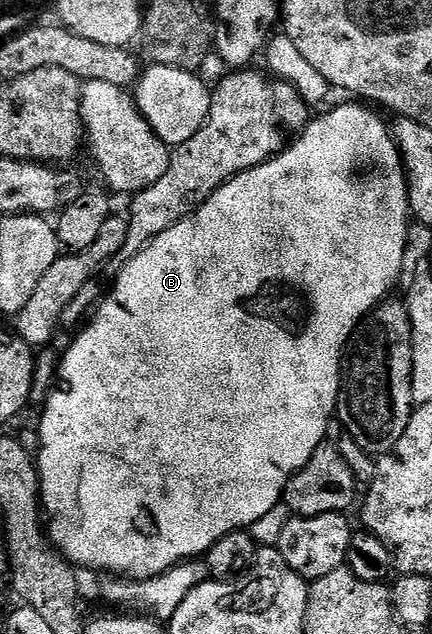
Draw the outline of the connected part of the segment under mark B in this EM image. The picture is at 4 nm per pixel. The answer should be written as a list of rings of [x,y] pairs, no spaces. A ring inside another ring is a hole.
[[[351,103],[351,104],[355,104],[355,105],[339,105],[339,106],[337,106],[337,107],[336,107],[336,109],[331,109],[331,110],[329,110],[329,111],[328,111],[328,113],[323,113],[323,114],[321,114],[321,115],[320,115],[320,117],[319,117],[319,118],[317,118],[317,119],[316,119],[316,121],[315,121],[315,118],[314,118],[314,119],[311,119],[311,120],[308,120],[308,122],[307,122],[307,126],[306,126],[306,127],[304,127],[304,129],[303,129],[303,132],[302,132],[302,133],[300,133],[300,134],[298,134],[298,136],[296,136],[296,137],[295,137],[295,138],[294,138],[294,140],[292,140],[292,141],[291,141],[291,142],[290,142],[290,144],[288,144],[288,146],[287,146],[287,148],[286,148],[286,149],[284,149],[284,150],[283,150],[283,152],[282,152],[282,153],[278,153],[278,155],[276,155],[276,157],[273,157],[273,158],[271,158],[271,160],[269,160],[269,161],[267,161],[267,162],[265,162],[265,164],[264,164],[264,165],[258,165],[258,166],[257,166],[257,167],[253,167],[253,168],[252,168],[252,169],[246,169],[246,171],[245,171],[245,172],[244,172],[244,173],[238,173],[238,174],[237,174],[237,175],[236,175],[236,176],[235,176],[235,177],[233,177],[233,178],[231,178],[231,180],[229,180],[229,181],[226,181],[226,182],[225,182],[225,184],[224,184],[224,185],[222,185],[222,187],[220,187],[220,188],[219,188],[219,190],[217,190],[217,191],[216,191],[216,192],[215,192],[215,193],[214,193],[214,195],[213,195],[213,196],[212,196],[212,197],[211,197],[211,198],[210,198],[210,199],[208,199],[208,200],[207,200],[207,201],[206,201],[206,202],[205,202],[205,203],[204,203],[204,205],[201,205],[201,206],[199,206],[199,208],[198,208],[198,209],[196,209],[196,210],[195,210],[195,212],[193,212],[193,213],[190,213],[190,214],[189,214],[189,215],[188,215],[188,216],[187,216],[187,217],[186,217],[186,218],[185,218],[185,219],[181,219],[181,220],[180,220],[180,221],[178,221],[178,222],[177,222],[177,224],[175,224],[175,225],[174,225],[174,226],[173,226],[173,227],[169,227],[169,228],[168,228],[168,229],[167,229],[167,230],[166,230],[166,231],[165,231],[165,232],[164,232],[164,233],[159,233],[159,234],[158,234],[158,235],[156,235],[156,237],[154,237],[154,239],[153,239],[153,240],[151,240],[151,241],[150,241],[150,243],[149,243],[149,244],[147,244],[147,246],[145,246],[145,247],[144,247],[144,249],[142,249],[142,250],[141,250],[141,252],[139,252],[139,253],[138,253],[138,254],[137,254],[137,256],[135,256],[135,257],[132,257],[132,258],[131,258],[131,260],[130,260],[130,261],[128,261],[128,262],[126,262],[126,264],[124,264],[124,265],[123,265],[123,266],[122,266],[122,268],[123,268],[123,270],[121,270],[121,271],[120,271],[120,273],[119,273],[119,278],[117,278],[117,279],[116,279],[116,281],[115,281],[115,286],[113,286],[113,287],[112,287],[112,289],[111,289],[111,294],[109,294],[109,295],[108,295],[108,297],[107,297],[107,298],[105,298],[105,299],[104,299],[104,301],[103,301],[103,302],[101,302],[101,303],[100,303],[100,305],[99,305],[99,310],[97,310],[97,311],[96,311],[96,313],[95,313],[95,318],[93,318],[93,319],[92,319],[92,321],[91,321],[91,322],[89,322],[89,323],[88,323],[88,325],[87,325],[87,326],[85,326],[85,327],[84,327],[84,329],[83,329],[83,330],[81,330],[81,331],[80,331],[80,333],[79,333],[79,334],[77,334],[77,335],[76,335],[76,337],[75,337],[75,342],[73,342],[73,343],[72,343],[72,345],[71,345],[71,346],[69,346],[69,347],[68,347],[68,349],[67,349],[67,354],[65,354],[65,355],[64,355],[64,357],[61,357],[61,364],[60,364],[60,365],[59,365],[59,366],[58,366],[58,369],[57,369],[57,377],[58,377],[58,380],[60,380],[60,379],[61,379],[61,380],[63,380],[63,382],[61,382],[61,383],[60,383],[60,385],[59,385],[59,389],[55,389],[55,390],[53,390],[53,391],[52,391],[52,393],[51,393],[51,398],[49,398],[49,399],[48,399],[48,401],[47,401],[47,406],[45,406],[45,407],[44,407],[44,409],[43,409],[43,418],[41,418],[41,419],[40,419],[40,421],[39,421],[39,453],[38,453],[38,452],[37,452],[37,464],[38,464],[38,466],[39,466],[39,496],[40,496],[40,498],[41,498],[41,500],[42,500],[42,503],[43,503],[43,507],[44,507],[44,510],[45,510],[45,517],[46,517],[46,520],[47,520],[47,521],[48,521],[48,522],[49,522],[49,536],[50,536],[50,538],[51,538],[51,541],[52,541],[52,543],[53,543],[53,544],[55,544],[55,547],[56,547],[56,549],[58,549],[58,550],[59,550],[59,554],[61,554],[61,555],[62,555],[62,556],[63,556],[63,558],[64,558],[64,559],[65,559],[65,560],[67,560],[67,561],[70,561],[70,562],[71,562],[71,564],[72,564],[72,566],[75,566],[75,567],[78,567],[78,568],[79,568],[79,569],[80,569],[80,570],[82,570],[82,569],[81,569],[81,568],[83,568],[83,569],[96,569],[96,571],[97,571],[97,572],[99,572],[99,573],[109,573],[109,574],[107,574],[107,575],[114,575],[114,576],[115,576],[115,577],[116,577],[116,578],[131,578],[131,579],[133,579],[133,580],[149,580],[149,578],[150,578],[150,577],[153,577],[153,576],[159,576],[159,575],[161,575],[161,574],[162,574],[162,573],[163,573],[163,572],[167,572],[167,571],[169,571],[169,570],[170,570],[170,569],[171,569],[171,568],[173,568],[173,567],[174,567],[174,566],[175,566],[175,565],[180,565],[180,564],[182,564],[182,563],[183,563],[183,562],[185,562],[185,561],[190,561],[190,560],[192,560],[192,559],[199,559],[199,558],[202,558],[202,557],[203,557],[203,556],[204,556],[204,555],[205,555],[205,554],[207,554],[207,553],[208,553],[208,552],[209,552],[209,551],[210,551],[210,550],[211,550],[211,548],[212,548],[212,547],[213,547],[213,543],[217,543],[217,542],[218,542],[218,541],[220,541],[220,539],[222,539],[222,538],[223,538],[223,537],[224,537],[224,536],[225,536],[225,535],[229,535],[229,534],[230,534],[230,533],[237,533],[237,532],[240,532],[240,531],[247,531],[247,530],[250,530],[250,527],[251,527],[251,525],[252,525],[252,524],[253,524],[253,523],[257,523],[257,519],[262,519],[262,517],[263,517],[263,516],[264,516],[264,515],[265,515],[265,514],[267,514],[267,512],[268,512],[268,511],[270,511],[270,509],[272,509],[272,507],[277,507],[277,506],[278,506],[278,505],[280,505],[280,504],[281,504],[281,502],[282,502],[282,499],[283,499],[283,492],[284,492],[284,491],[285,491],[285,487],[286,487],[286,486],[287,486],[287,484],[288,484],[288,483],[289,483],[289,479],[290,479],[290,478],[291,478],[291,477],[292,477],[292,476],[293,476],[293,474],[294,474],[294,473],[296,473],[296,472],[297,472],[297,471],[301,471],[301,467],[305,467],[305,463],[309,463],[309,455],[313,455],[313,451],[317,451],[317,447],[318,447],[318,446],[319,446],[319,445],[322,445],[322,444],[324,444],[324,441],[325,441],[325,438],[326,438],[326,437],[327,437],[327,425],[328,425],[328,424],[329,424],[329,423],[330,423],[330,422],[331,422],[331,421],[332,421],[332,420],[333,420],[333,414],[334,414],[334,413],[335,413],[335,412],[336,412],[336,409],[337,409],[337,406],[338,406],[338,404],[339,404],[339,379],[340,379],[340,376],[341,376],[341,362],[342,362],[342,359],[343,359],[343,355],[344,355],[344,352],[345,352],[345,350],[346,350],[346,347],[347,347],[347,342],[348,342],[348,341],[350,341],[350,339],[351,339],[351,335],[352,335],[352,333],[354,333],[354,332],[355,332],[355,330],[356,330],[356,328],[357,328],[357,326],[358,326],[358,325],[359,325],[359,324],[360,324],[360,322],[362,322],[362,321],[363,321],[363,320],[364,320],[364,318],[366,318],[366,317],[367,317],[367,316],[368,316],[368,314],[370,314],[370,313],[371,313],[371,312],[372,312],[372,310],[374,310],[374,308],[375,308],[375,306],[376,306],[376,305],[378,305],[378,304],[379,304],[379,302],[380,302],[380,301],[382,301],[382,300],[384,300],[384,298],[386,298],[386,297],[387,297],[387,296],[388,296],[388,294],[390,294],[390,293],[387,293],[387,292],[389,292],[389,291],[390,291],[390,289],[391,289],[391,288],[393,288],[393,287],[394,287],[394,285],[395,285],[395,284],[397,284],[397,283],[398,283],[398,281],[399,281],[399,276],[401,276],[401,275],[402,275],[402,273],[403,273],[403,260],[405,260],[405,259],[406,259],[406,257],[407,257],[407,221],[408,221],[408,222],[410,222],[410,221],[411,221],[411,220],[412,220],[412,216],[411,216],[411,204],[410,204],[410,203],[409,203],[409,195],[408,195],[408,194],[407,194],[407,171],[406,171],[406,169],[404,169],[404,168],[403,168],[403,155],[402,155],[402,153],[400,153],[400,152],[399,152],[399,148],[398,148],[398,147],[396,147],[396,146],[395,146],[395,138],[394,138],[394,136],[393,136],[393,133],[392,133],[392,130],[391,130],[391,129],[390,129],[390,128],[389,128],[389,125],[388,125],[388,122],[387,122],[387,125],[386,125],[386,123],[385,123],[385,122],[383,122],[383,121],[382,121],[382,119],[381,119],[381,118],[379,118],[379,117],[378,117],[378,115],[377,115],[377,114],[375,114],[375,113],[374,113],[374,111],[375,111],[375,112],[376,112],[376,110],[375,110],[375,109],[374,109],[374,108],[371,108],[371,107],[368,107],[368,106],[367,106],[367,105],[366,105],[366,104],[363,104],[363,103]]]

